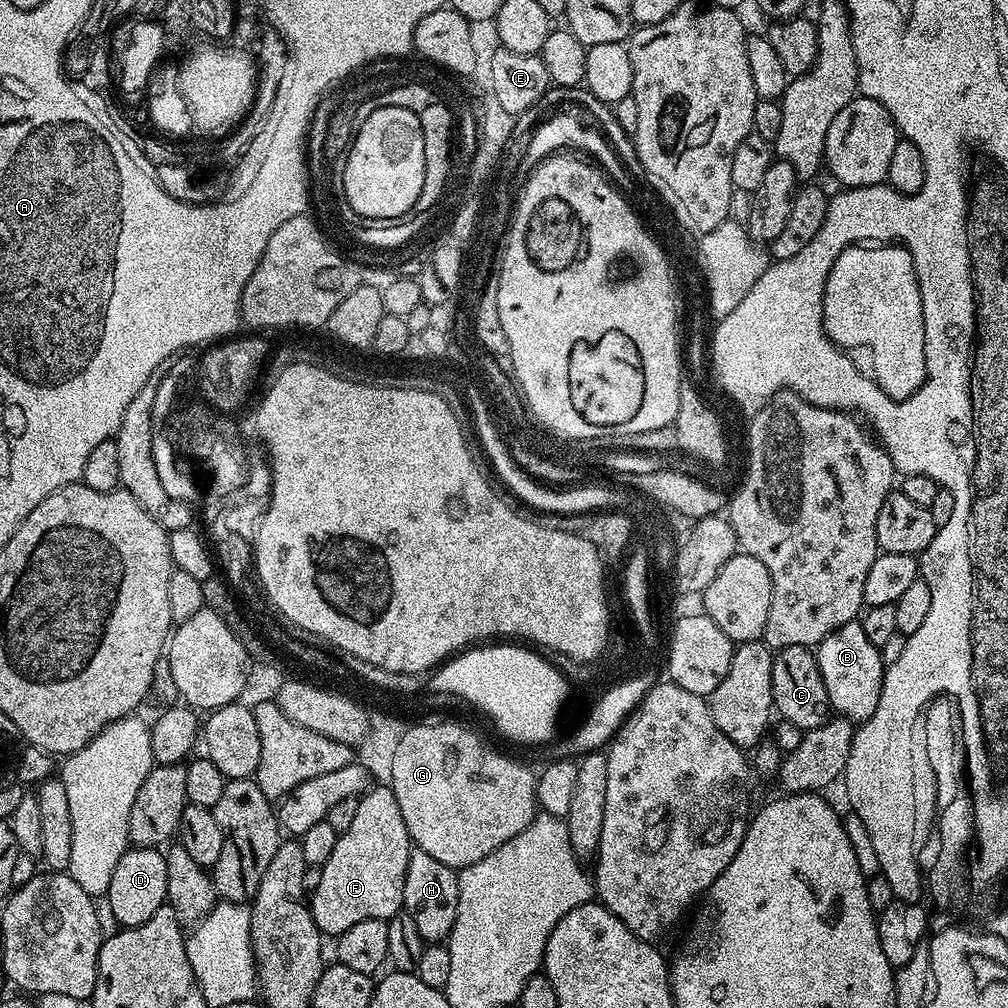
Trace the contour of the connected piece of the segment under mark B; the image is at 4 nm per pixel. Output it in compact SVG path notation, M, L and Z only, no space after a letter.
M859 619L846 622L833 630L821 644L815 645L818 670L826 682L829 709L837 717L859 726L878 710L878 698L884 697L885 662L876 647L866 636Z

